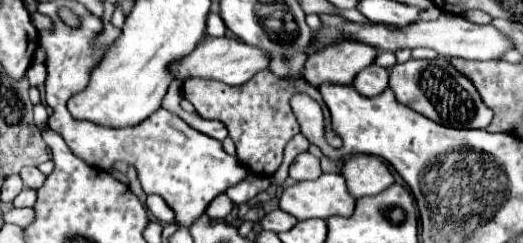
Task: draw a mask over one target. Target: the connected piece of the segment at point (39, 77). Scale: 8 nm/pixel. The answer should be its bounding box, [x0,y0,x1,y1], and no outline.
[27,64,45,86]

